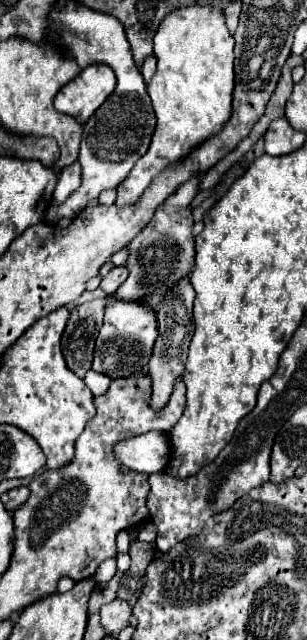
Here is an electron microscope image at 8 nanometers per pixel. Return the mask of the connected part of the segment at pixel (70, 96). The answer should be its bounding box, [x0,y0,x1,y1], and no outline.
[54,64,116,124]

